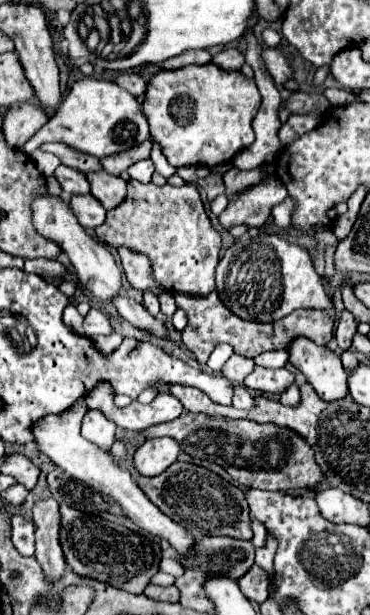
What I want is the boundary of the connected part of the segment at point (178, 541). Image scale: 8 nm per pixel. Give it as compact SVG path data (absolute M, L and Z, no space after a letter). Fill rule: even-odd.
M78 401L74 403L66 413L60 415L46 415L42 417L36 425L34 425L34 435L36 435L36 445L38 449L58 467L62 467L64 471L68 471L68 475L84 481L88 487L102 491L104 495L110 495L124 511L124 515L134 521L140 529L152 533L158 539L166 539L170 541L170 545L178 551L178 555L184 559L192 553L196 537L192 533L188 533L182 525L174 523L170 517L166 517L162 511L158 511L158 507L154 503L148 501L148 497L142 493L142 489L138 487L138 483L132 479L132 475L126 469L120 469L108 451L98 449L98 445L94 445L92 441L86 441L80 433L80 423L82 417L86 413L86 401Z

